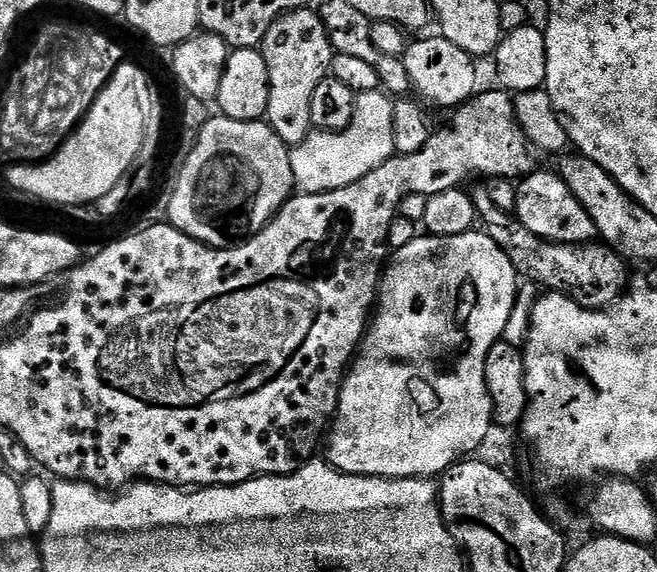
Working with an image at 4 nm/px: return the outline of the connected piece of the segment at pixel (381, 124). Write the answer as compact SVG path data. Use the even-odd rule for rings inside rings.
M384 94L357 95L354 118L346 131L313 131L302 144L295 145L291 153L292 178L299 191L338 190L358 182L360 176L370 174L378 163L374 154L392 148L392 105L393 101Z

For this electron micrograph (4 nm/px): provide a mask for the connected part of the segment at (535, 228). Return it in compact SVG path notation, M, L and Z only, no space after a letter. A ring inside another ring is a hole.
M533 170L519 181L514 216L519 227L534 234L539 240L549 240L552 244L589 243L588 224L592 219L555 171Z

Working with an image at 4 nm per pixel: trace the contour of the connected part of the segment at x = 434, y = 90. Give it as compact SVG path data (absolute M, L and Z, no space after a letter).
M439 34L428 36L425 40L413 39L408 49L404 51L406 74L412 79L411 91L421 96L419 99L425 105L433 104L436 108L455 110L466 100L477 95L476 64L477 61L462 46L454 46L446 37Z

